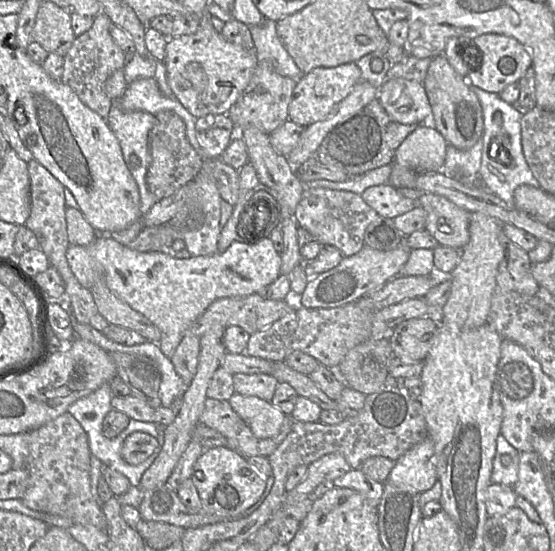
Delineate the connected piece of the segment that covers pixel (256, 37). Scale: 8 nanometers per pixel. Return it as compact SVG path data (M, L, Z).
M265 19L263 23L249 28L258 62L270 64L277 73L296 82L304 75L279 39L275 21Z

